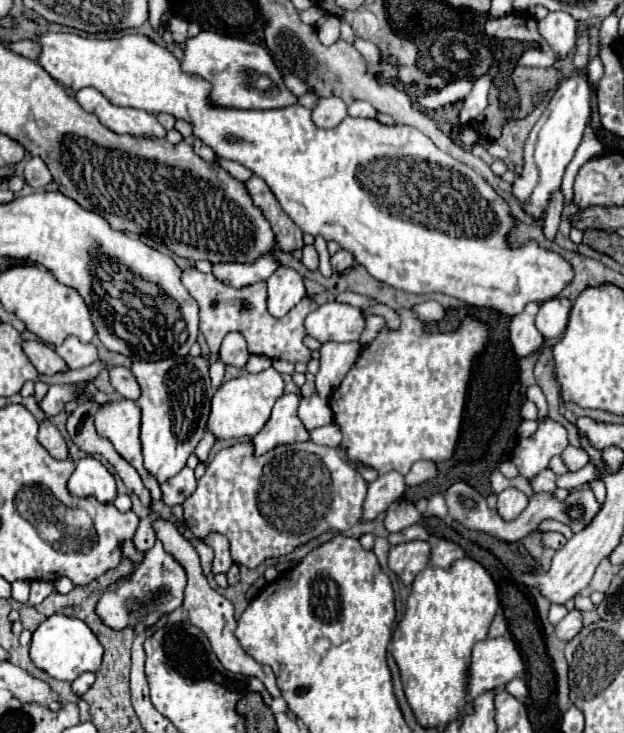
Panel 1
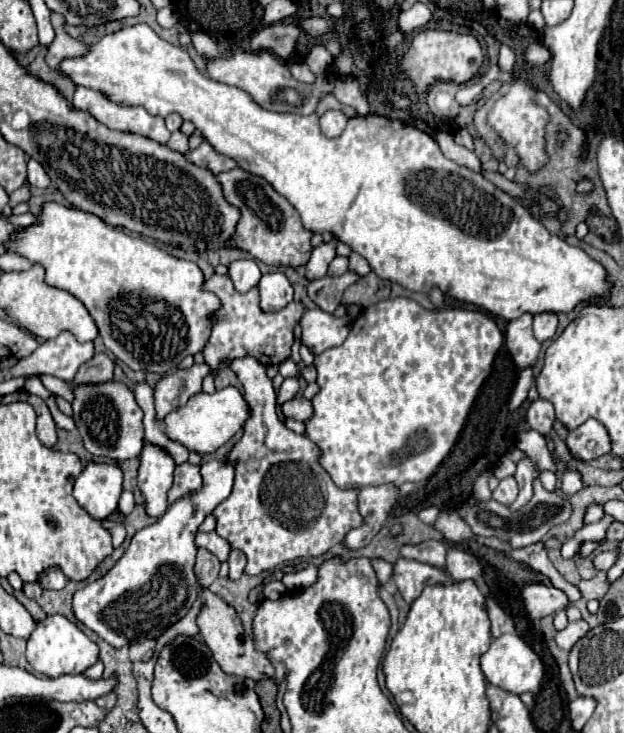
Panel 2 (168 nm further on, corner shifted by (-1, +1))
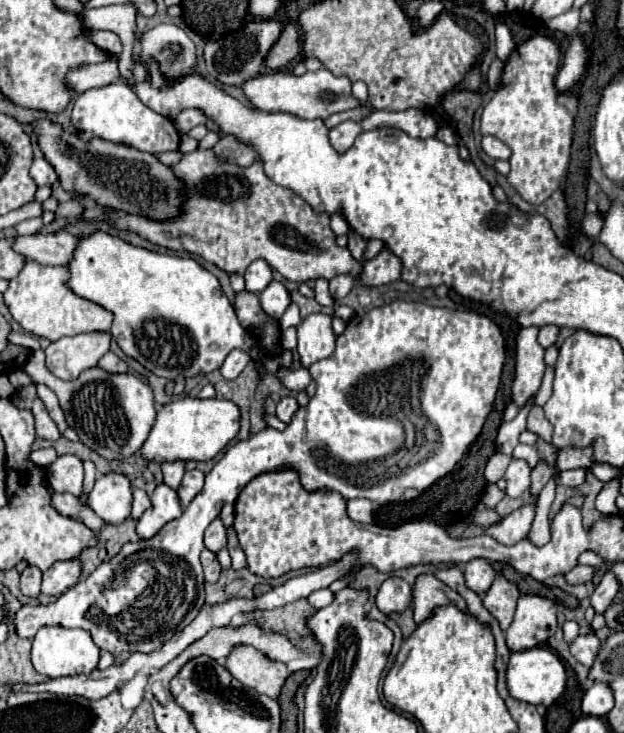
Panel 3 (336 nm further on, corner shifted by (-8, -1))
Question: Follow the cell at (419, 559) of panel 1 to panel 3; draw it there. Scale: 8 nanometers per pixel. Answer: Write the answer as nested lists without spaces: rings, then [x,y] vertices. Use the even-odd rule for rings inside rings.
[[[421,575],[413,587],[415,623],[423,623],[423,619],[429,619],[433,615],[435,607],[443,605],[455,605],[461,611],[467,611],[467,605],[457,591],[453,591],[433,575]]]

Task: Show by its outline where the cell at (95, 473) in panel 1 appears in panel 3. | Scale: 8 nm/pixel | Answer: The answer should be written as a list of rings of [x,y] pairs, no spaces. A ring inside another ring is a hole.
[[[119,473],[101,475],[87,495],[87,505],[109,525],[121,525],[131,515],[131,485]]]

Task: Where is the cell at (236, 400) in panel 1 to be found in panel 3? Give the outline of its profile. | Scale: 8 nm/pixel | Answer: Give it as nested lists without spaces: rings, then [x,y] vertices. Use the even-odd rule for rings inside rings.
[[[179,397],[163,405],[157,413],[155,425],[139,449],[145,461],[209,461],[213,459],[239,431],[239,407],[227,399],[193,399]]]

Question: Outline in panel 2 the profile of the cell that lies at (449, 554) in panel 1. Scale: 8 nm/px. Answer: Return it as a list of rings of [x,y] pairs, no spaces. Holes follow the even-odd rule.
[[[450,547],[446,553],[446,571],[454,581],[464,579],[478,579],[482,575],[482,567],[474,555],[470,555],[464,549]]]

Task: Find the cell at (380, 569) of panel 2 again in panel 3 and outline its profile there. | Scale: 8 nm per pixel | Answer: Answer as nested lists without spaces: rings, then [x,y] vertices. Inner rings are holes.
[[[391,577],[381,585],[375,603],[385,615],[391,615],[407,611],[411,607],[411,599],[413,599],[411,585],[399,577]]]

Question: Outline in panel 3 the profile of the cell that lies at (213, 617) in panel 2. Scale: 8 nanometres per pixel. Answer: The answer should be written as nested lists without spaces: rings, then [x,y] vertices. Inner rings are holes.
[[[247,645],[235,647],[233,653],[227,657],[225,667],[245,687],[251,687],[271,699],[277,699],[281,695],[281,687],[289,677],[287,665],[275,663]]]

